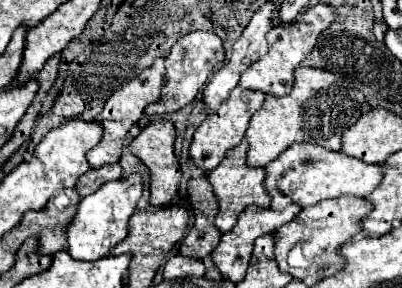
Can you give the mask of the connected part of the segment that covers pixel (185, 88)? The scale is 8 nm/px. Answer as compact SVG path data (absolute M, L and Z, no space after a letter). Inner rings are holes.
M188 32L186 36L182 36L172 46L170 54L166 56L166 78L168 78L168 82L162 88L162 98L160 98L166 102L150 104L146 108L146 114L150 118L156 118L156 116L172 114L172 112L180 110L182 106L194 102L194 98L198 96L198 92L204 88L210 74L214 72L216 64L222 60L224 60L224 44L214 32Z

